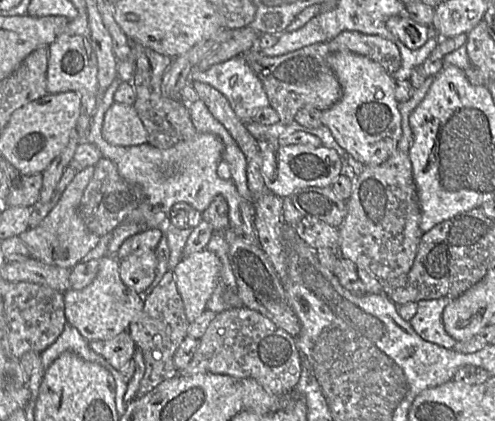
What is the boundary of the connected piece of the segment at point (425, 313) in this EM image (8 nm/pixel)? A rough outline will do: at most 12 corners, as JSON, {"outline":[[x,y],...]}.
{"outline":[[453,299],[417,302],[409,322],[422,339],[446,349],[457,341],[447,333],[443,311]]}

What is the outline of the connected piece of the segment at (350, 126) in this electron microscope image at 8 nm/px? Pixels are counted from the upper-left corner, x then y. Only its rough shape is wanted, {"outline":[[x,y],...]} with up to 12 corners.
{"outline":[[348,50],[328,58],[341,98],[322,112],[364,166],[397,149],[393,75]]}

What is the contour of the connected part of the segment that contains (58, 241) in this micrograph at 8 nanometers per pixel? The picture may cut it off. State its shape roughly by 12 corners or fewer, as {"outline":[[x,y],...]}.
{"outline":[[93,166],[78,171],[37,227],[31,257],[72,270],[99,243],[80,215]]}

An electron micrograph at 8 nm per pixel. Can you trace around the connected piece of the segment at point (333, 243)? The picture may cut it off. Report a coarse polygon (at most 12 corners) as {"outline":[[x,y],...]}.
{"outline":[[301,217],[295,231],[317,250],[338,250],[339,228]]}

